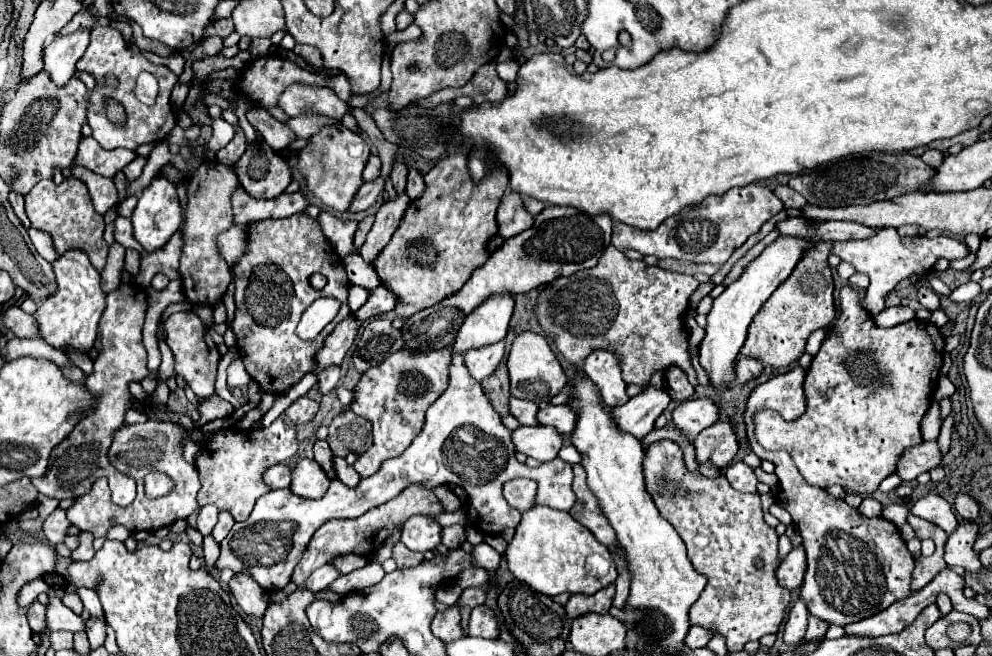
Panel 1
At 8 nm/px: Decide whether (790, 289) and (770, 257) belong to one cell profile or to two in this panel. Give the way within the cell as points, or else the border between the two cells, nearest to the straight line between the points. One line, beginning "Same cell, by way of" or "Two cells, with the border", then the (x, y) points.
Two cells, with the border (759, 313), (761, 306), (771, 297), (771, 294), (779, 287), (779, 284), (791, 275), (793, 268), (801, 259), (804, 251), (811, 247)

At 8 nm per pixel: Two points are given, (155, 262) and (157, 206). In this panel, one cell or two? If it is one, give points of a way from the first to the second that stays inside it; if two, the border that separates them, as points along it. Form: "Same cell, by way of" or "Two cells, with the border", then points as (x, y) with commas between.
Two cells, with the border (144, 253), (160, 250), (169, 242), (173, 234), (181, 230)

